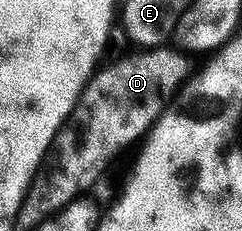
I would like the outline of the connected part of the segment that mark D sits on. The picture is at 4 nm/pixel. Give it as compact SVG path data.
M163 45L134 54L138 55L126 55L107 67L99 66L91 75L72 113L62 122L62 128L50 142L50 150L30 183L34 191L26 190L22 204L30 215L50 211L50 207L58 203L58 195L54 195L54 191L85 196L89 192L86 190L101 177L106 162L129 143L142 139L162 112L173 104L170 102L181 89L182 82L191 78L191 56L181 49Z

